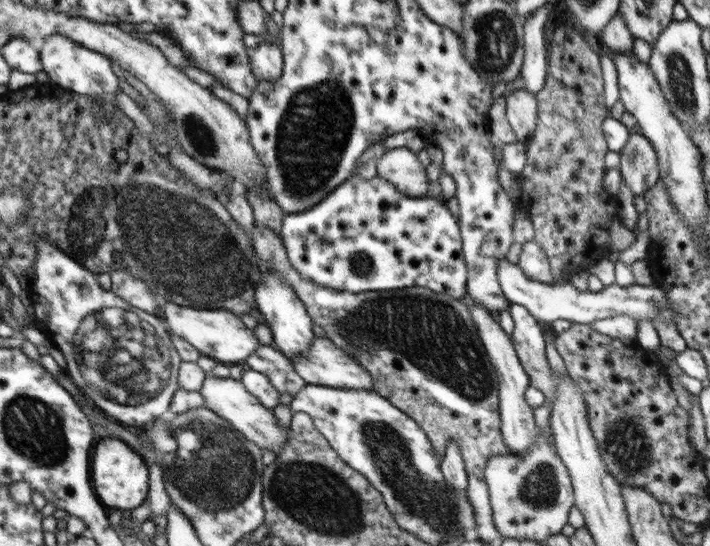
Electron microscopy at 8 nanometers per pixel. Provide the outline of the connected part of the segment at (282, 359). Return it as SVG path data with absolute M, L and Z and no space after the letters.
M260 345L244 362L269 378L280 394L296 396L307 384L296 372L291 359L273 345Z

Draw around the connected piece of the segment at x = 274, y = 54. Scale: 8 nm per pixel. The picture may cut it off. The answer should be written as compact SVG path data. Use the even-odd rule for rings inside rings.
M260 43L248 48L252 72L258 81L278 80L281 77L284 59L281 48L275 43Z

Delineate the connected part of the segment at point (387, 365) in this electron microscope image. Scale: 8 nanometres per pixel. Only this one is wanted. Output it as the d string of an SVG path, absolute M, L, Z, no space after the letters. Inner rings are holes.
M256 222L252 234L255 252L266 262L268 272L280 273L304 303L313 325L321 327L326 332L326 339L330 339L369 372L373 380L373 390L420 425L433 450L437 452L438 460L441 461L445 457L447 446L453 440L461 449L465 471L485 481L484 469L488 465L488 459L493 454L510 455L501 431L497 374L480 341L470 311L461 299L424 287L354 294L320 286L302 278L302 275L290 265L280 234L276 235L270 229L258 227Z

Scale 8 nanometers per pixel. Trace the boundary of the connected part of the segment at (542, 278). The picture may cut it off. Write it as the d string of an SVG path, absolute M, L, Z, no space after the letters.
M536 240L522 244L522 254L517 266L529 279L548 284L558 283L552 276L552 268L545 252Z

